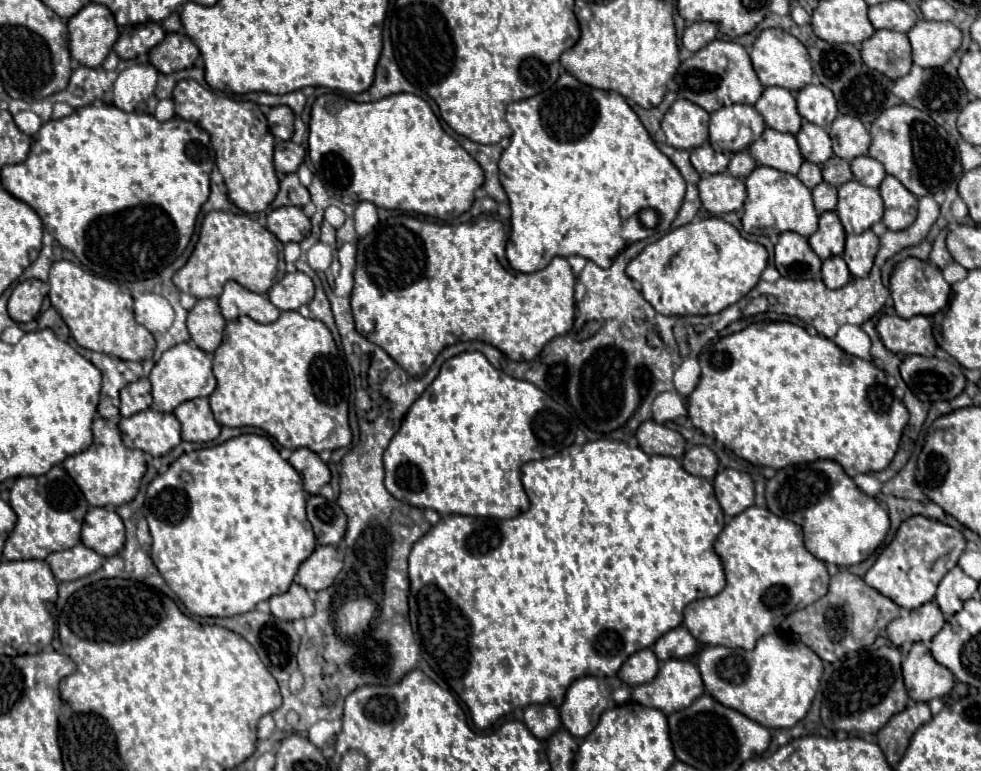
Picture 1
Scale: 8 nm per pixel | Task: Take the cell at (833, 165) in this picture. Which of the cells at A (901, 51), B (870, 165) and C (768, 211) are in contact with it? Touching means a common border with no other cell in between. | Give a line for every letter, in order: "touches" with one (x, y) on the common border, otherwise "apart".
A: apart
B: touches (851, 170)
C: apart

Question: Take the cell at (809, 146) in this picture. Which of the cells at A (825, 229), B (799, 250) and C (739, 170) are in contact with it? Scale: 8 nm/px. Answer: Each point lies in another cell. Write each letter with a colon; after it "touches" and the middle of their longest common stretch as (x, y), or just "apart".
A: apart
B: apart
C: apart

